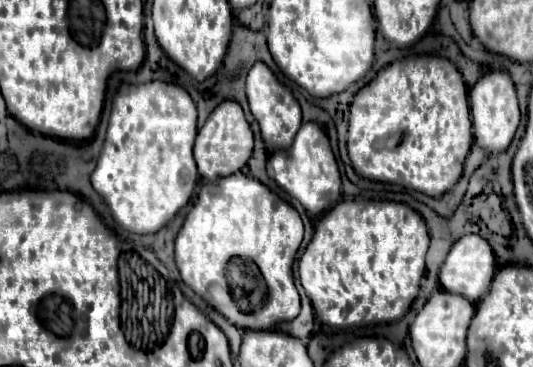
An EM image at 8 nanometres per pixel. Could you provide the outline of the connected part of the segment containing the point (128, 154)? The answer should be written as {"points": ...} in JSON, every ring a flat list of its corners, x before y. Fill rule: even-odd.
{"points":[[168,82,120,84,112,102,106,140,90,178,116,224,134,234,154,234,188,204,198,182,192,156,194,138,196,106,184,88]]}

